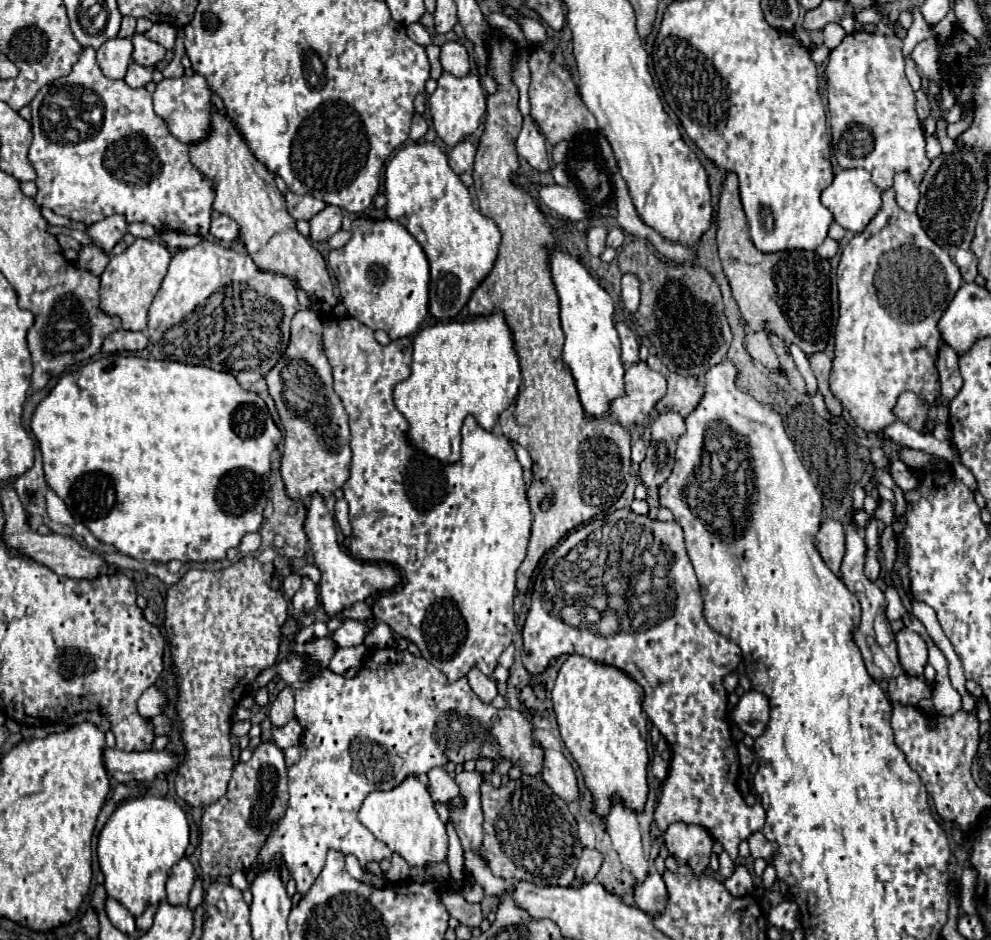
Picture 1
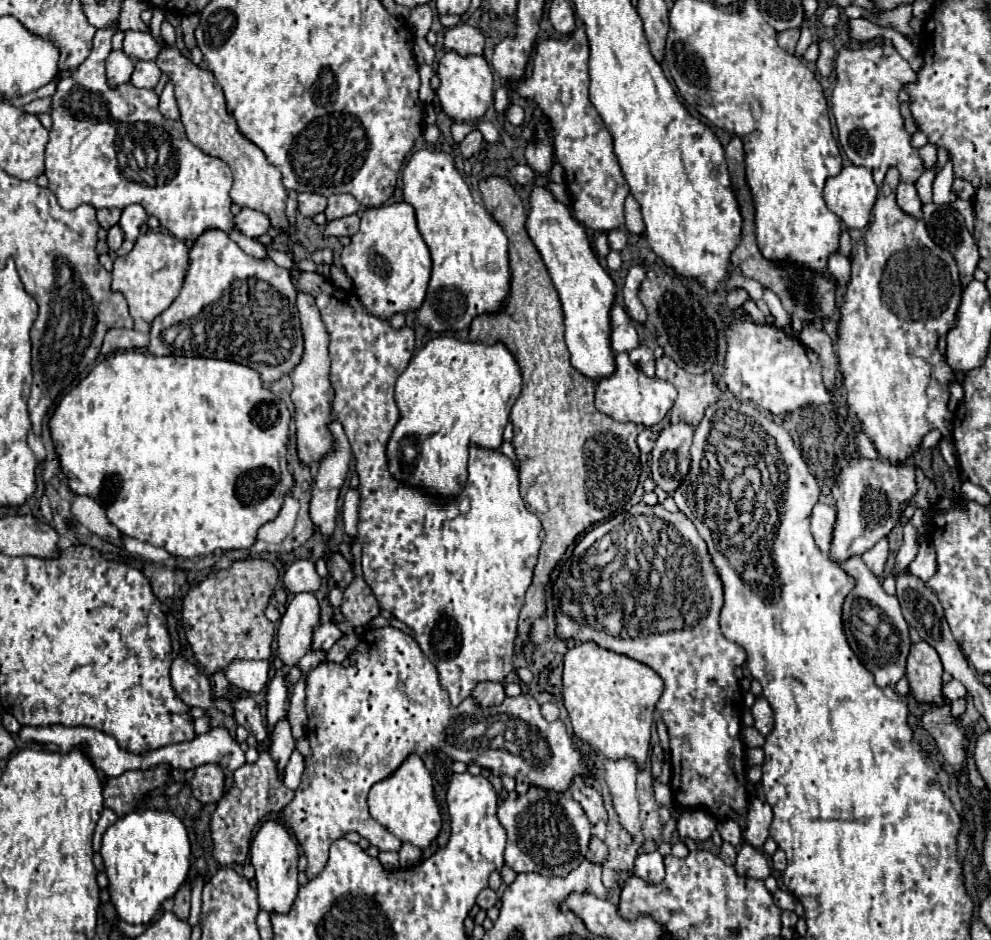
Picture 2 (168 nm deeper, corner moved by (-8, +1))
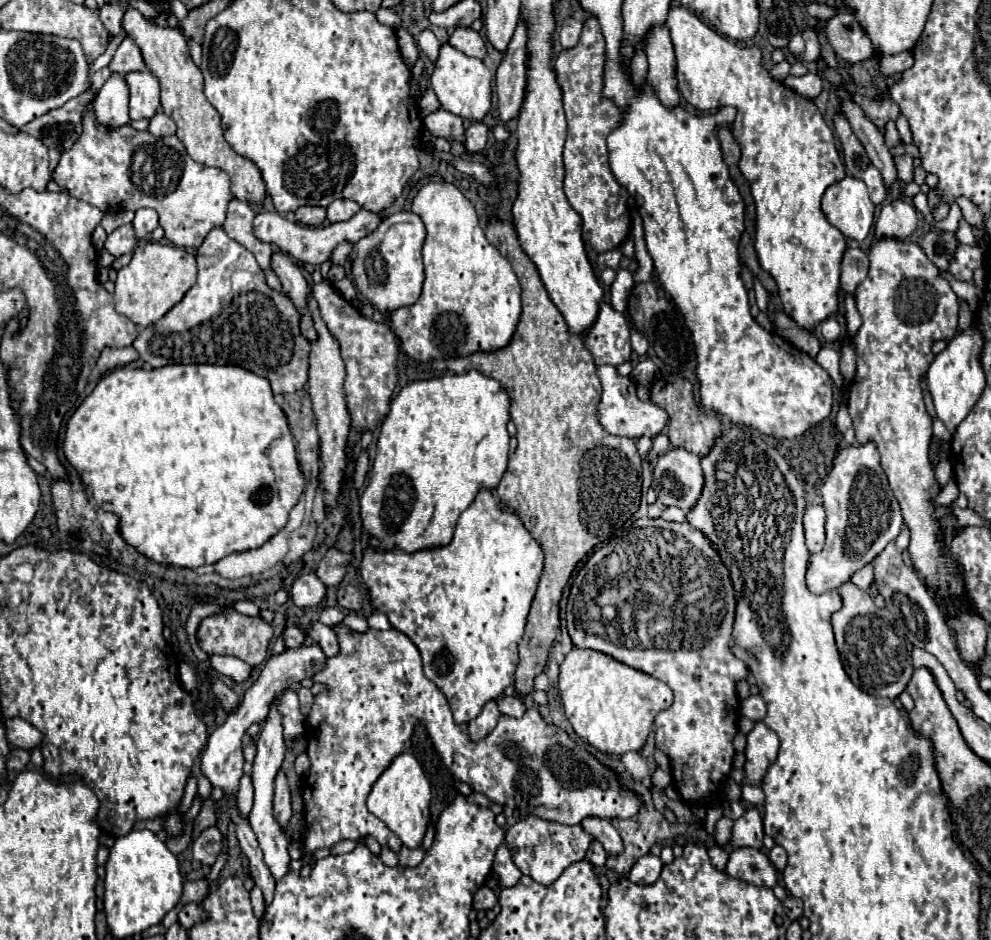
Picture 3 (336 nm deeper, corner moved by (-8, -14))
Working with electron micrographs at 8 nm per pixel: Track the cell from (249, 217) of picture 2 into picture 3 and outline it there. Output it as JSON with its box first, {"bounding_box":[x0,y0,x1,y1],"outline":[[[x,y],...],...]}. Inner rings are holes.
{"bounding_box":[254,211,380,265],"outline":[[[262,211],[256,215],[254,219],[254,235],[264,241],[264,243],[274,243],[276,249],[280,249],[282,253],[294,257],[296,261],[302,261],[302,263],[310,263],[310,265],[322,265],[324,261],[328,261],[328,257],[332,255],[332,251],[348,241],[348,243],[358,243],[362,237],[370,235],[380,223],[380,217],[378,215],[372,215],[370,211],[358,211],[350,221],[344,221],[344,223],[332,223],[328,227],[304,227],[300,223],[290,223],[288,219],[280,217],[278,213],[268,213],[268,211]]]}

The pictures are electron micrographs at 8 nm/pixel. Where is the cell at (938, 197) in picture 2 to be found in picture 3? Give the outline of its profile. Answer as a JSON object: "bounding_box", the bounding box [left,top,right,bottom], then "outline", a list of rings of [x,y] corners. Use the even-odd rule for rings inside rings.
{"bounding_box":[956,217,974,245],"outline":[[[962,217],[960,225],[958,225],[958,231],[956,231],[956,237],[960,243],[966,243],[966,245],[974,245],[974,233],[972,233],[972,227],[968,225],[968,221]]]}

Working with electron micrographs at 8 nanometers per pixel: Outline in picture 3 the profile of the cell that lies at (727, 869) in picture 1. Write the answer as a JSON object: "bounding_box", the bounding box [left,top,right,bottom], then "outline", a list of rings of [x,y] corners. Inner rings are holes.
{"bounding_box":[708,845,728,871],"outline":[[[714,845],[714,847],[708,851],[708,855],[710,855],[712,865],[714,865],[718,871],[724,871],[724,869],[726,869],[726,865],[728,865],[728,851],[726,851],[726,849]]]}

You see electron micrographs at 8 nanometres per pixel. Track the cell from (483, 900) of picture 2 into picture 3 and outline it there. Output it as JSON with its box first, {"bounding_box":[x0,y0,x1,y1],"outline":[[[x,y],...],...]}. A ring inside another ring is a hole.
{"bounding_box":[474,885,496,911],"outline":[[[486,885],[480,887],[480,891],[476,891],[476,899],[474,899],[474,909],[476,911],[488,911],[492,909],[496,903],[496,895],[492,889],[488,889]]]}

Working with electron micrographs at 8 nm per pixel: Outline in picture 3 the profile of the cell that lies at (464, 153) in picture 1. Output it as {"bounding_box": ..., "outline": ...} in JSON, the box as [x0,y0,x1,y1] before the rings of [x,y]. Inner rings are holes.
{"bounding_box":[464,123,488,153],"outline":[[[472,123],[466,131],[466,141],[464,141],[466,151],[478,153],[484,149],[486,141],[488,141],[488,127],[484,123]]]}

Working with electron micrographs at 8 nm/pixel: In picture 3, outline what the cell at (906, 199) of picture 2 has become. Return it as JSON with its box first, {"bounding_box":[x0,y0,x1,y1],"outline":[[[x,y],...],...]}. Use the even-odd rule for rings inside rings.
{"bounding_box":[876,199,918,239],"outline":[[[896,199],[882,207],[876,221],[876,237],[894,237],[908,239],[918,227],[916,209],[912,203]]]}

